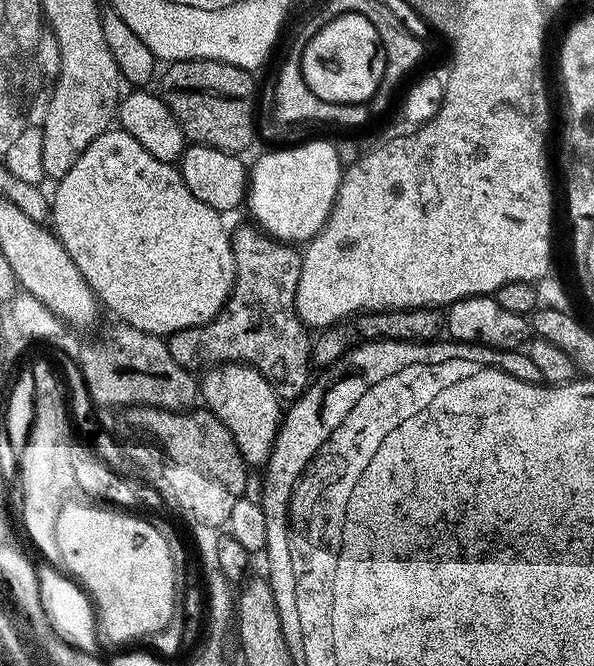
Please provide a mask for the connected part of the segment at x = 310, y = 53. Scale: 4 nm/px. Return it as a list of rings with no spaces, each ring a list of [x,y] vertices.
[[[343,12],[322,24],[310,38],[301,55],[301,70],[306,86],[318,98],[331,104],[362,104],[371,101],[382,82],[384,46],[378,30],[358,12]]]

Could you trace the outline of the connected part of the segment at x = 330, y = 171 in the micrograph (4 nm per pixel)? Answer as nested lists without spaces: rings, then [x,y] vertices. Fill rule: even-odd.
[[[312,140],[309,144],[296,144],[293,148],[280,148],[277,152],[268,152],[265,156],[260,156],[256,160],[256,165],[251,165],[250,175],[248,178],[248,190],[246,193],[246,209],[253,216],[255,223],[259,225],[264,232],[273,238],[273,240],[279,240],[283,242],[307,242],[312,239],[313,236],[318,235],[320,227],[328,221],[328,216],[332,212],[332,207],[336,201],[336,195],[340,189],[340,178],[342,175],[342,163],[340,164],[340,156],[336,153],[336,148],[332,144],[327,144],[324,140]]]

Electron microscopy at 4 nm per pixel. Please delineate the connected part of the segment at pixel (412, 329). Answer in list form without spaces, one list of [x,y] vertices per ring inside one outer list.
[[[389,308],[387,310],[368,310],[355,317],[354,323],[341,322],[333,324],[315,333],[312,340],[311,363],[313,365],[327,366],[335,360],[340,360],[357,343],[360,335],[361,341],[369,340],[401,340],[411,344],[427,344],[441,339],[445,331],[445,313],[440,308]]]

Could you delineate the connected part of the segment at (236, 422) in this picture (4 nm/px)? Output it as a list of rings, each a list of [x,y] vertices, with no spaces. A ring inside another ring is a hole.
[[[249,363],[215,365],[201,375],[199,395],[203,405],[229,428],[247,465],[258,468],[266,464],[283,411],[281,399],[261,371]]]

